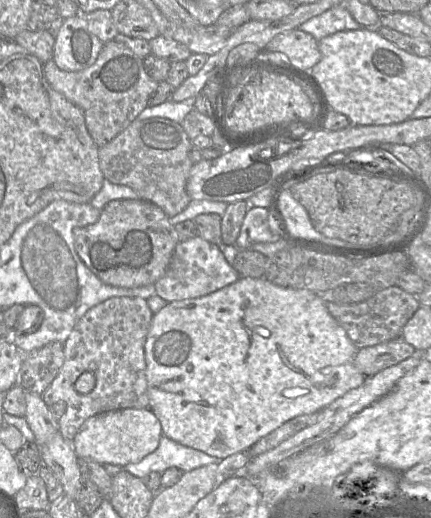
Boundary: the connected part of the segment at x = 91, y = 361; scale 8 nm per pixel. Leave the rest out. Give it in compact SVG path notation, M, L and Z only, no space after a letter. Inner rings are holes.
M112 297L109 298L94 307L90 308L83 317L77 322L74 326L73 330L71 331L67 340L63 343L64 346L64 362L61 366L58 374L51 382L49 387L43 392L41 395L44 402L47 406L51 406L59 401L64 401L66 403L66 411L61 417L59 421L59 433L67 440L72 441L75 435L80 430L83 423L90 417L102 414L105 412L110 411L117 411L120 409L126 408L133 408L133 409L149 409L149 396L148 396L148 383L146 378L146 360L145 360L145 352L144 352L144 345L146 336L148 334L149 326L152 320L154 313L149 308L147 301L140 297ZM85 372L92 372L96 377L96 385L95 388L88 394L80 394L75 390L75 382L77 378L85 373Z

